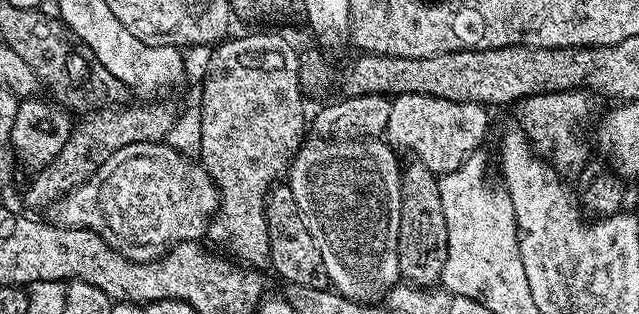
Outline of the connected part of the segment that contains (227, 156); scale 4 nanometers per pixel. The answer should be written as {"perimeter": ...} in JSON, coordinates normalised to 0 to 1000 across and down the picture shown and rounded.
{"perimeter":[[[397,105],[385,118],[355,121],[341,137],[322,207],[316,309],[310,338],[316,366],[316,449],[311,516],[327,548],[344,611],[344,653],[324,736],[355,815],[371,834],[412,854],[424,828],[421,717],[415,691],[415,640],[426,586],[437,580],[455,532],[465,475],[482,411],[482,360],[468,271],[468,159],[435,105]]]}

